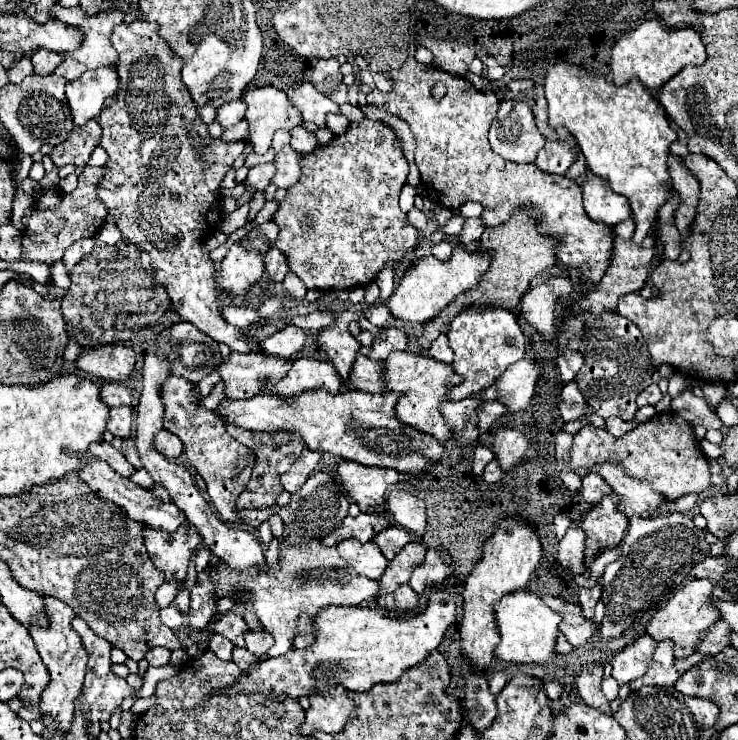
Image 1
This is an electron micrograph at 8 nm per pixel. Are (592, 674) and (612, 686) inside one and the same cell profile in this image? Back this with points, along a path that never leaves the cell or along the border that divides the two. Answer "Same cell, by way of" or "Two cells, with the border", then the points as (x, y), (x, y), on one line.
Two cells, with the border (603, 678), (601, 683), (601, 689), (602, 692), (606, 695), (606, 698), (608, 698), (608, 700), (610, 701)

